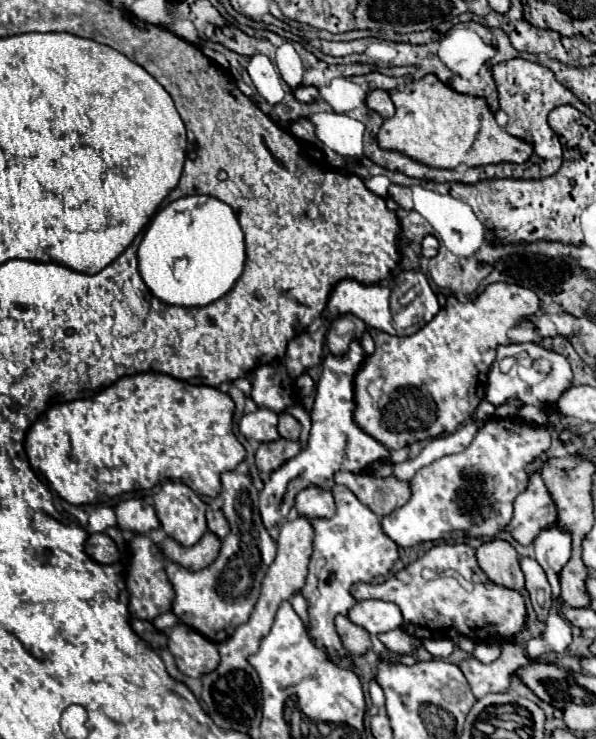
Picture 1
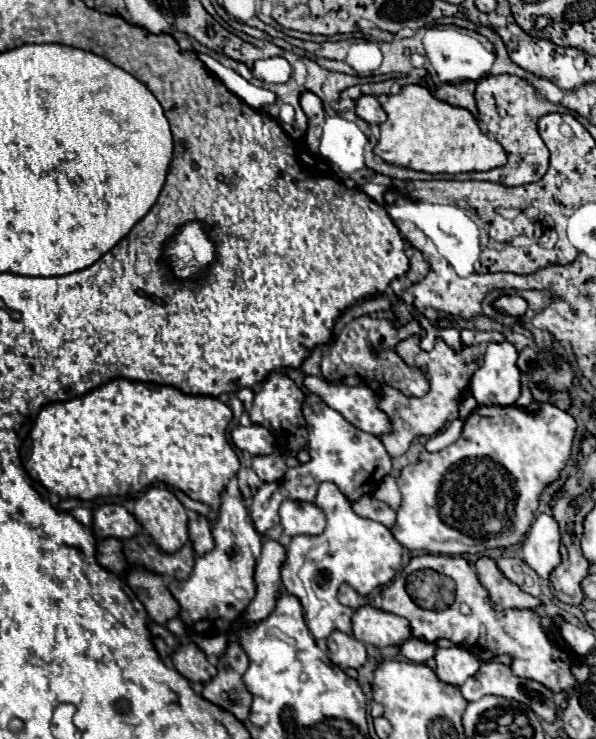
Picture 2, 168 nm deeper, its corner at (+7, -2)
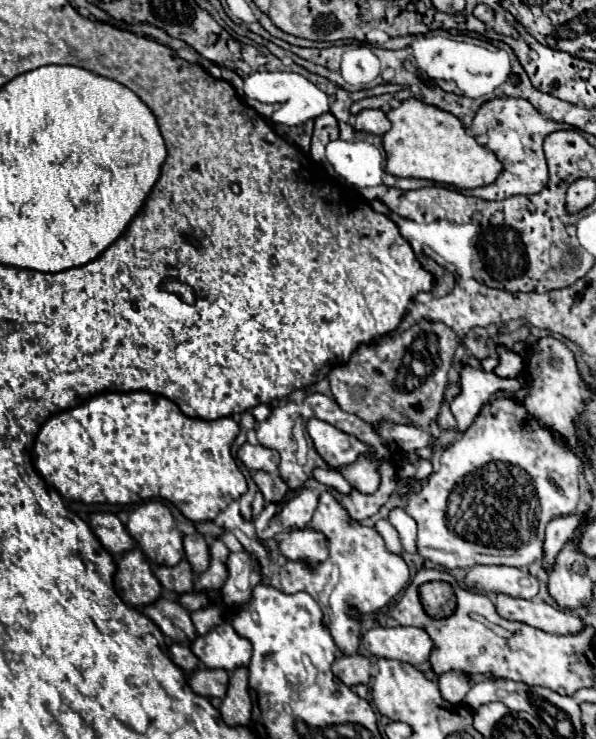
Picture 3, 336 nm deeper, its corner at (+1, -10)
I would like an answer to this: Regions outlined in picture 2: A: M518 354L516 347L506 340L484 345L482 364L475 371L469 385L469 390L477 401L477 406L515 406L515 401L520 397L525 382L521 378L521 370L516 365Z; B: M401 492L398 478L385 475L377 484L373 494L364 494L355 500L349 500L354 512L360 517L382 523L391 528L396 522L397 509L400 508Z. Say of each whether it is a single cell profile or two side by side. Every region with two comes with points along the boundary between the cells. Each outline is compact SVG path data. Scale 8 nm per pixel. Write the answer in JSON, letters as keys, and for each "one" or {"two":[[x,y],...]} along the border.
{"A":"one","B":{"two":[[373,494],[375,498],[389,504],[396,510]]}}

